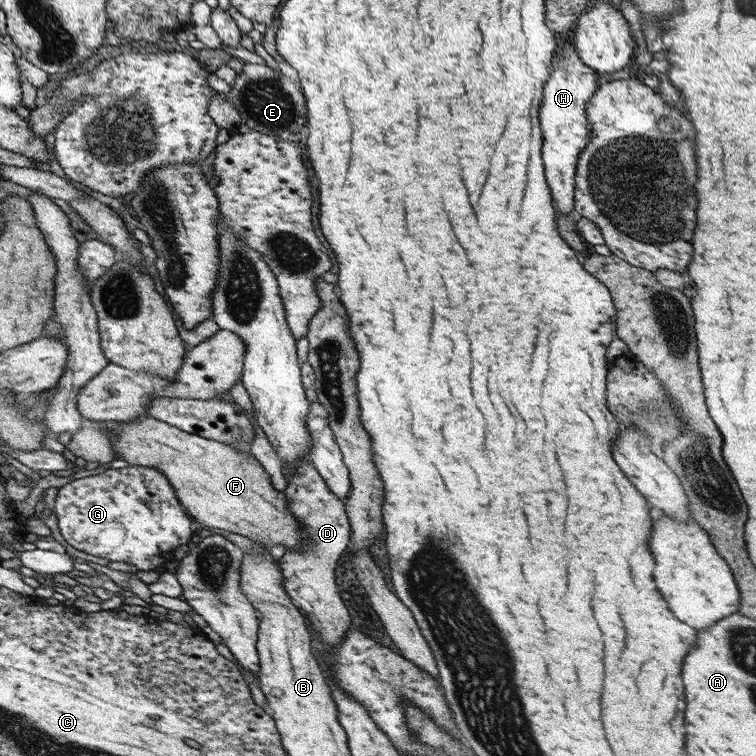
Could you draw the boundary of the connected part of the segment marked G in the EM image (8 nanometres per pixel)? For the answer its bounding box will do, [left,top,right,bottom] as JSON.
[54,464,193,572]

